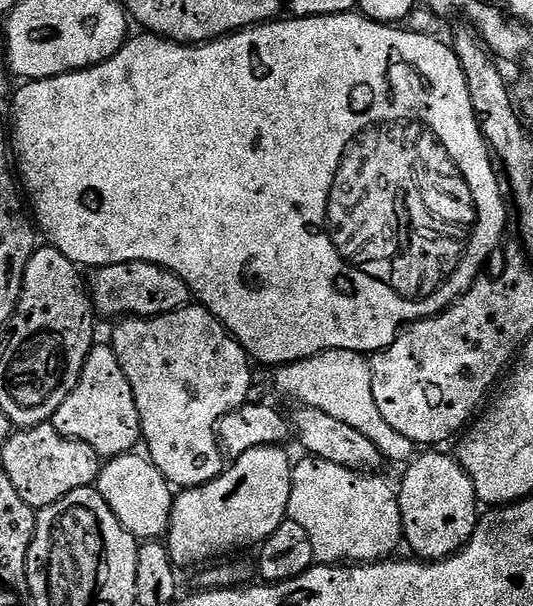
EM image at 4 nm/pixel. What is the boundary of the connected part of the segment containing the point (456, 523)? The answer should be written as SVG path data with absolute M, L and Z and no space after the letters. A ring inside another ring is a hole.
M422 451L417 454L415 460L405 466L406 474L402 477L402 489L397 490L400 503L400 515L402 516L402 536L405 544L410 544L410 549L415 558L423 562L442 561L453 553L459 553L470 541L474 529L480 520L480 502L474 484L464 467L459 463L457 456L442 451Z

